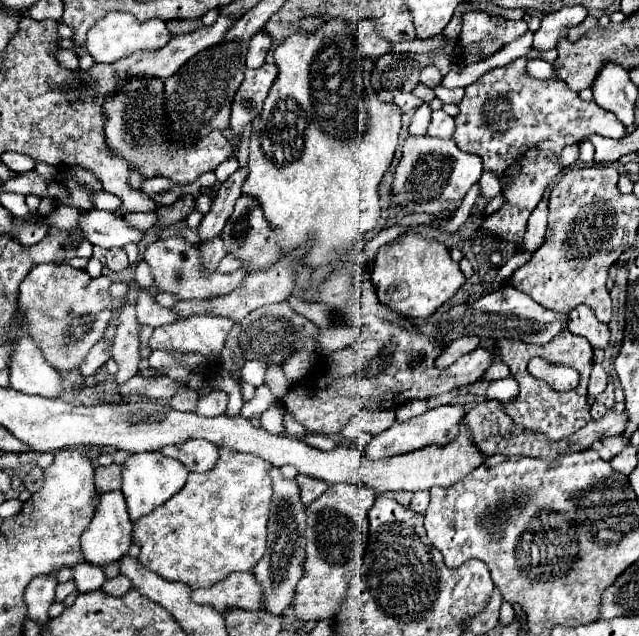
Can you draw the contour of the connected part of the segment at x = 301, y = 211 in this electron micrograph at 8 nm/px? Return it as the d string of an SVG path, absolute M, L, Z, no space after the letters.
M330 19L314 33L294 31L288 35L272 51L278 77L250 131L248 175L242 191L258 197L284 253L300 247L310 237L314 239L306 255L308 267L332 263L342 245L356 245L366 231L376 227L380 217L378 183L392 163L402 127L400 107L378 99L372 87L374 59L360 55L354 33L350 21Z

